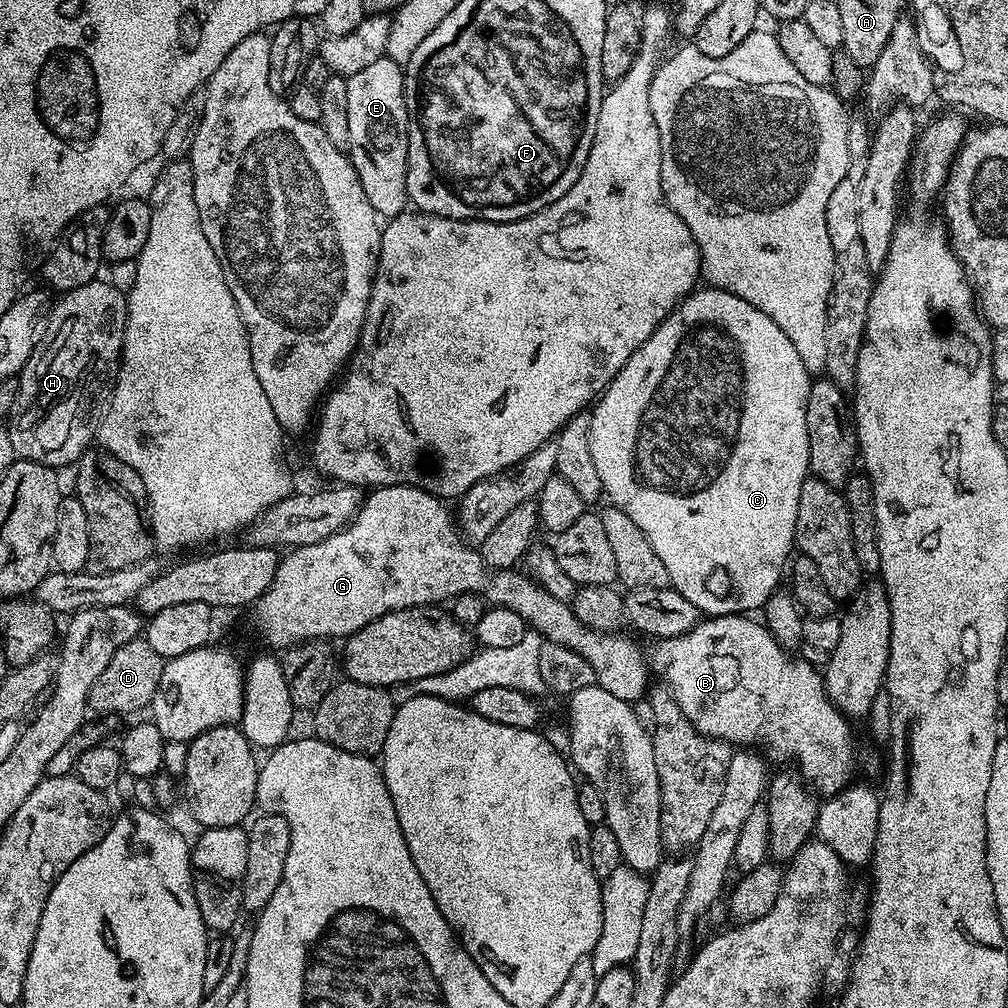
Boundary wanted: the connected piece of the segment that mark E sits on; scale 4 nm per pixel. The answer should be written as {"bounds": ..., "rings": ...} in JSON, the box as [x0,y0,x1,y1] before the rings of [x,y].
{"bounds":[346,58,409,218],"rings":[[[385,58],[366,66],[366,70],[358,70],[358,74],[347,77],[347,82],[346,114],[350,130],[347,155],[362,182],[362,190],[366,190],[366,198],[370,198],[370,206],[374,206],[377,216],[381,218],[399,216],[409,203],[408,111],[404,101],[404,68]]]}

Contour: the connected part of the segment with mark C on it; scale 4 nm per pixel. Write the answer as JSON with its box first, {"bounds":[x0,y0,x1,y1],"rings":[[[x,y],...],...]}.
{"bounds":[588,286,812,617],"rings":[[[704,286],[699,290],[693,291],[684,297],[676,308],[669,314],[668,319],[663,320],[654,330],[654,334],[642,347],[632,355],[626,362],[626,366],[622,366],[619,374],[608,383],[608,387],[600,393],[595,401],[594,407],[591,409],[592,417],[590,418],[590,426],[588,433],[590,434],[590,455],[594,458],[594,466],[598,470],[598,478],[602,478],[602,486],[604,487],[603,495],[609,496],[611,503],[615,507],[620,508],[626,514],[630,514],[631,520],[637,524],[638,530],[642,530],[646,534],[646,538],[650,538],[650,546],[654,546],[654,554],[658,554],[658,558],[662,558],[662,562],[666,562],[666,574],[670,574],[670,585],[675,588],[678,594],[682,594],[682,598],[686,598],[686,602],[690,602],[696,608],[697,613],[703,614],[705,617],[710,616],[735,616],[737,614],[752,614],[755,610],[763,609],[764,604],[770,599],[773,592],[781,587],[780,579],[785,579],[786,569],[790,564],[790,557],[794,552],[796,543],[796,523],[798,522],[798,502],[800,495],[804,489],[805,480],[809,479],[810,469],[808,459],[810,458],[810,446],[808,445],[808,431],[806,430],[806,402],[810,394],[810,386],[812,380],[810,373],[806,370],[806,366],[802,366],[802,358],[798,358],[798,350],[794,350],[794,342],[790,342],[790,338],[786,338],[786,334],[782,334],[782,330],[774,323],[766,314],[762,314],[762,310],[758,310],[754,306],[750,306],[750,302],[746,302],[742,298],[738,298],[733,292],[726,292],[722,288],[713,288]]]}

